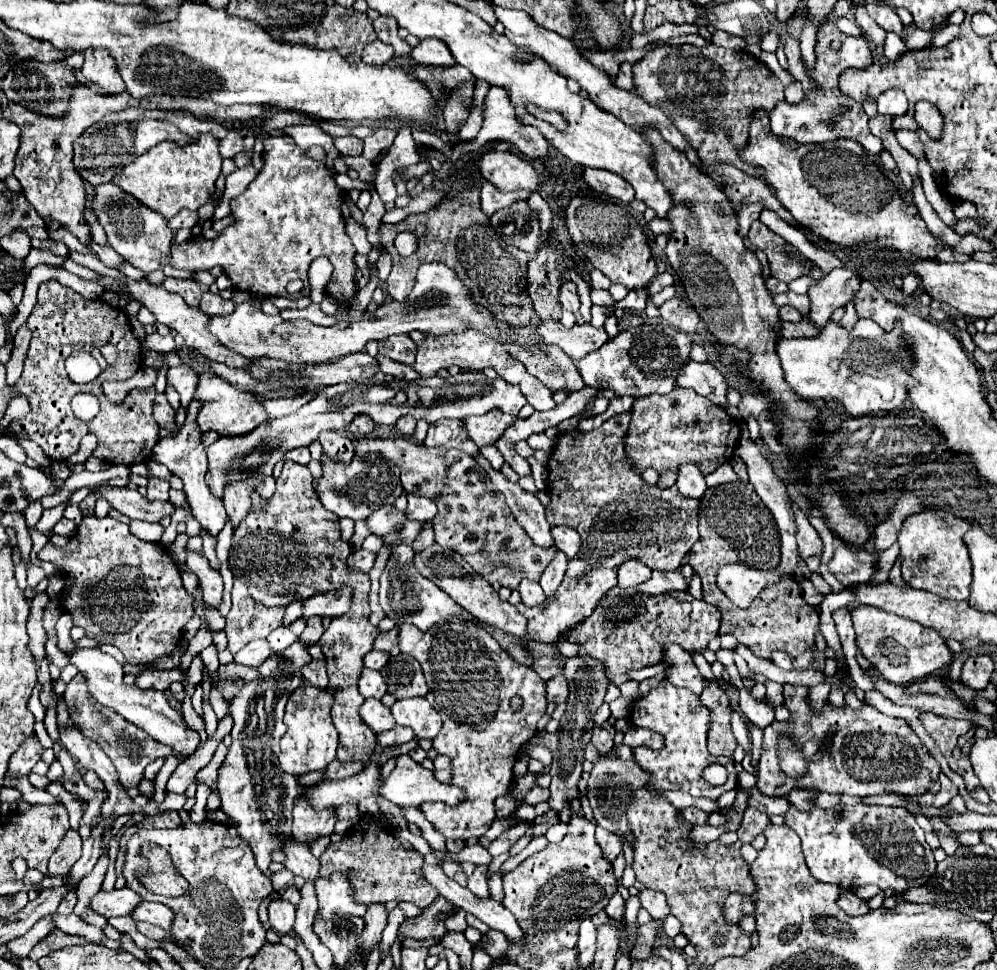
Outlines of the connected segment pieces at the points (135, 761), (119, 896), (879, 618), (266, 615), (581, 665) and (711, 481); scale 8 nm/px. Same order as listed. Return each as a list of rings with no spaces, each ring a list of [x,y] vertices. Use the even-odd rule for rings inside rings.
[[[77,674],[67,684],[67,690],[65,690],[63,698],[69,706],[69,712],[71,712],[71,718],[73,718],[72,721],[75,726],[81,730],[83,736],[99,742],[103,752],[115,764],[115,768],[119,772],[119,782],[123,786],[135,786],[143,778],[145,766],[151,764],[155,758],[171,756],[171,748],[167,748],[167,744],[159,744],[157,740],[151,740],[151,736],[147,736],[147,732],[143,732],[143,728],[135,728],[135,724],[127,724],[127,720],[123,720],[123,716],[119,716],[117,712],[111,712],[111,708],[103,708],[89,694],[89,690],[85,686],[85,678],[81,674]]]
[[[121,888],[121,890],[113,890],[113,892],[99,892],[95,894],[95,898],[91,900],[91,908],[95,912],[99,912],[105,918],[111,916],[127,916],[131,914],[139,902],[143,902],[143,898],[137,892],[131,892],[131,888]]]
[[[857,606],[851,610],[853,626],[855,626],[855,642],[859,652],[871,662],[879,674],[893,682],[893,684],[911,684],[915,680],[927,678],[929,674],[949,666],[953,662],[953,652],[949,650],[945,638],[939,636],[939,632],[909,620],[909,618],[899,618],[895,614],[889,614],[881,608],[873,606]]]
[[[235,578],[235,588],[233,588],[233,606],[231,612],[227,614],[227,638],[229,638],[229,650],[235,654],[241,650],[249,640],[255,640],[277,626],[281,626],[281,618],[285,614],[285,608],[267,608],[263,604],[257,604],[249,592],[247,586]]]
[[[575,656],[575,658],[567,658],[565,660],[565,670],[563,676],[569,682],[569,698],[567,698],[567,718],[561,718],[559,722],[559,732],[557,734],[549,734],[545,736],[543,746],[547,746],[553,752],[553,762],[551,762],[551,796],[547,800],[549,808],[555,812],[563,812],[565,804],[569,804],[569,812],[581,812],[581,798],[579,798],[579,780],[583,774],[583,750],[591,740],[591,730],[593,730],[593,716],[597,712],[597,708],[603,704],[605,700],[605,692],[607,686],[611,684],[611,680],[607,680],[607,668],[603,668],[603,664],[591,656]]]
[[[727,462],[727,464],[719,466],[715,472],[707,474],[705,480],[707,480],[707,486],[721,486],[721,484],[727,484],[727,482],[735,482],[735,480],[739,480],[739,478],[737,478],[733,466]]]

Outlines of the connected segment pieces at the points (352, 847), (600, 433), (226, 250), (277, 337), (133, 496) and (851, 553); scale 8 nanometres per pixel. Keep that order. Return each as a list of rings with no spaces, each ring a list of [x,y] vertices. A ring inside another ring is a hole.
[[[379,816],[365,818],[365,830],[359,826],[347,832],[343,840],[329,844],[321,856],[321,876],[331,876],[335,872],[343,872],[351,880],[353,898],[365,906],[403,900],[425,908],[439,898],[439,892],[435,892],[423,876],[423,856],[413,848],[401,848],[391,824],[387,820],[379,820]]]
[[[623,412],[603,422],[597,430],[563,432],[559,436],[559,442],[555,444],[555,450],[547,462],[547,470],[549,470],[547,488],[551,492],[551,506],[547,510],[547,516],[559,516],[561,520],[559,524],[567,524],[575,528],[581,536],[581,550],[575,560],[569,560],[563,584],[557,588],[555,596],[547,600],[547,614],[543,606],[527,608],[523,602],[517,604],[517,610],[529,620],[527,640],[553,644],[563,630],[589,618],[595,606],[599,604],[599,600],[613,586],[617,586],[617,568],[625,560],[641,560],[649,568],[657,568],[657,570],[675,570],[681,566],[691,546],[699,540],[699,530],[697,530],[699,500],[681,496],[675,486],[665,490],[657,486],[647,486],[641,480],[641,476],[635,474],[625,462],[623,434],[627,432],[627,422],[629,422],[629,412]]]
[[[265,138],[263,170],[245,188],[245,192],[231,200],[233,222],[215,238],[191,238],[183,244],[171,246],[171,266],[191,272],[221,266],[235,288],[259,296],[285,296],[291,300],[309,296],[311,286],[307,270],[311,260],[321,254],[333,264],[333,276],[325,286],[325,294],[335,302],[347,302],[357,294],[357,264],[355,246],[345,232],[345,218],[341,214],[341,188],[333,180],[333,172],[325,162],[315,162],[289,138]],[[291,280],[301,280],[303,290],[289,294],[285,286]]]
[[[441,262],[421,264],[417,270],[417,282],[411,290],[411,298],[407,302],[397,302],[393,298],[385,298],[385,304],[379,306],[373,314],[365,312],[361,318],[339,322],[335,326],[317,326],[309,320],[285,322],[281,316],[267,316],[251,302],[243,302],[235,308],[235,312],[227,316],[209,316],[207,330],[217,336],[217,340],[229,350],[243,354],[245,358],[255,356],[271,356],[285,362],[297,364],[323,364],[339,360],[347,354],[359,352],[365,348],[369,340],[383,340],[393,334],[409,334],[411,330],[421,330],[427,334],[447,334],[461,332],[465,328],[481,330],[483,334],[497,340],[503,324],[495,322],[491,312],[475,306],[469,298],[469,292],[455,276],[451,268]]]
[[[97,486],[91,490],[91,496],[97,500],[107,500],[115,510],[127,514],[129,518],[159,522],[163,516],[173,514],[171,502],[149,502],[137,490],[131,488],[117,488],[117,486]]]
[[[841,544],[835,548],[833,558],[827,562],[827,568],[843,586],[851,586],[857,582],[867,582],[877,570],[877,564],[879,558],[875,554],[853,550]]]

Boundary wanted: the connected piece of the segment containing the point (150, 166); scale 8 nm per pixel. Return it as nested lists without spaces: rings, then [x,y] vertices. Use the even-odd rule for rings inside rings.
[[[201,132],[197,140],[191,144],[179,146],[171,140],[159,142],[145,154],[137,156],[131,164],[127,164],[121,174],[113,178],[113,182],[151,210],[159,212],[169,220],[175,216],[181,208],[197,210],[201,204],[209,202],[211,192],[215,190],[215,180],[221,174],[221,162],[219,156],[219,140],[211,132]]]

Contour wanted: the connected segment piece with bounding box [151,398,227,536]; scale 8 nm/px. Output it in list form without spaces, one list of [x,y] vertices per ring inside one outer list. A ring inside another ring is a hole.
[[[191,400],[189,408],[187,408],[187,420],[181,428],[181,432],[175,438],[161,438],[159,444],[155,444],[155,452],[153,452],[153,460],[161,462],[169,468],[169,472],[173,472],[175,476],[179,476],[185,484],[183,492],[187,494],[189,506],[193,510],[195,520],[209,530],[209,534],[217,536],[221,532],[221,528],[225,526],[225,508],[223,508],[223,500],[215,498],[207,484],[205,484],[205,472],[207,472],[207,454],[205,454],[205,446],[203,446],[203,432],[199,432],[199,424],[195,424],[195,416],[199,414],[199,400]]]

